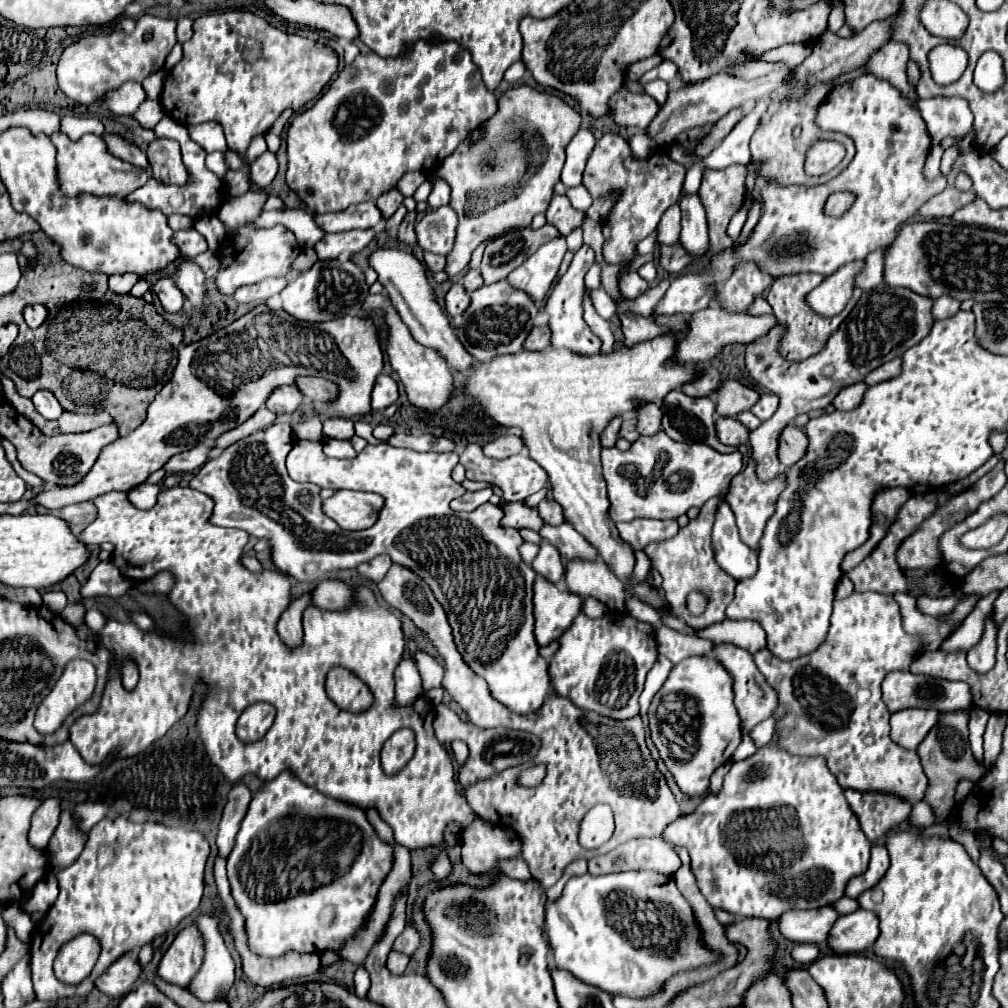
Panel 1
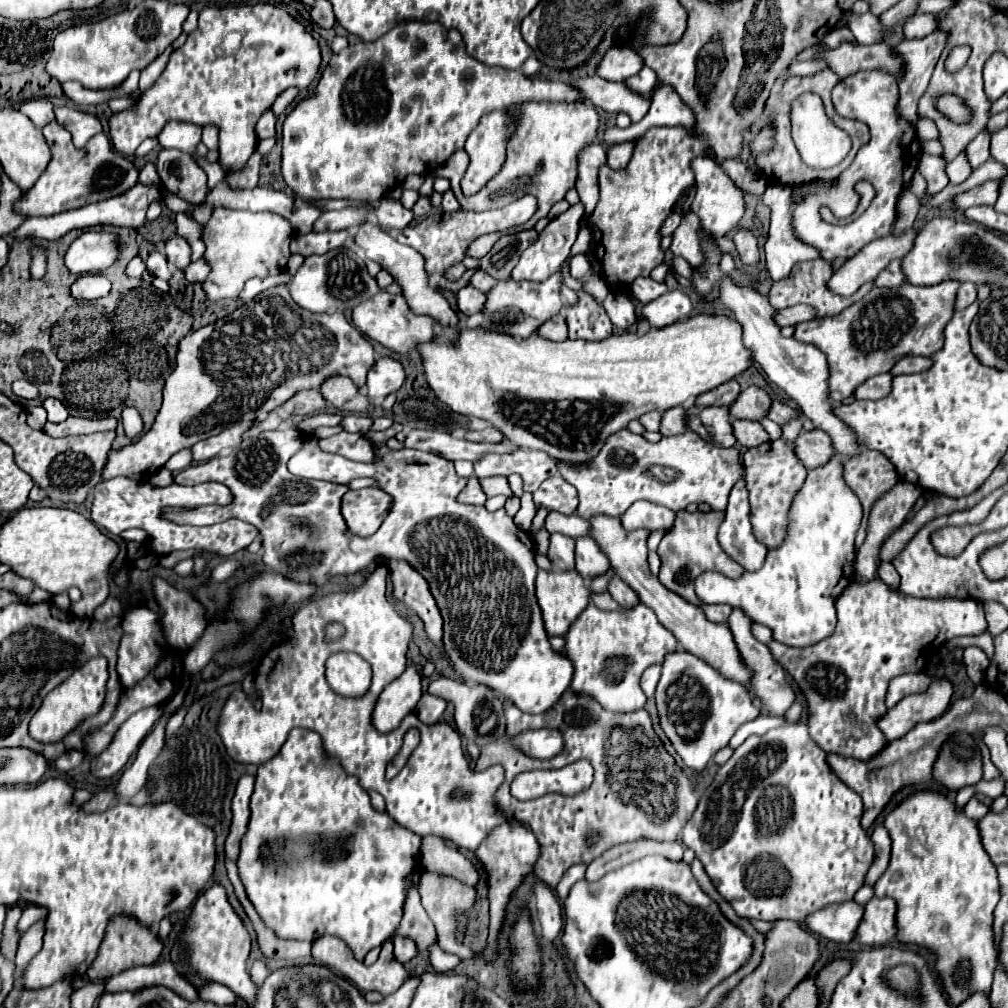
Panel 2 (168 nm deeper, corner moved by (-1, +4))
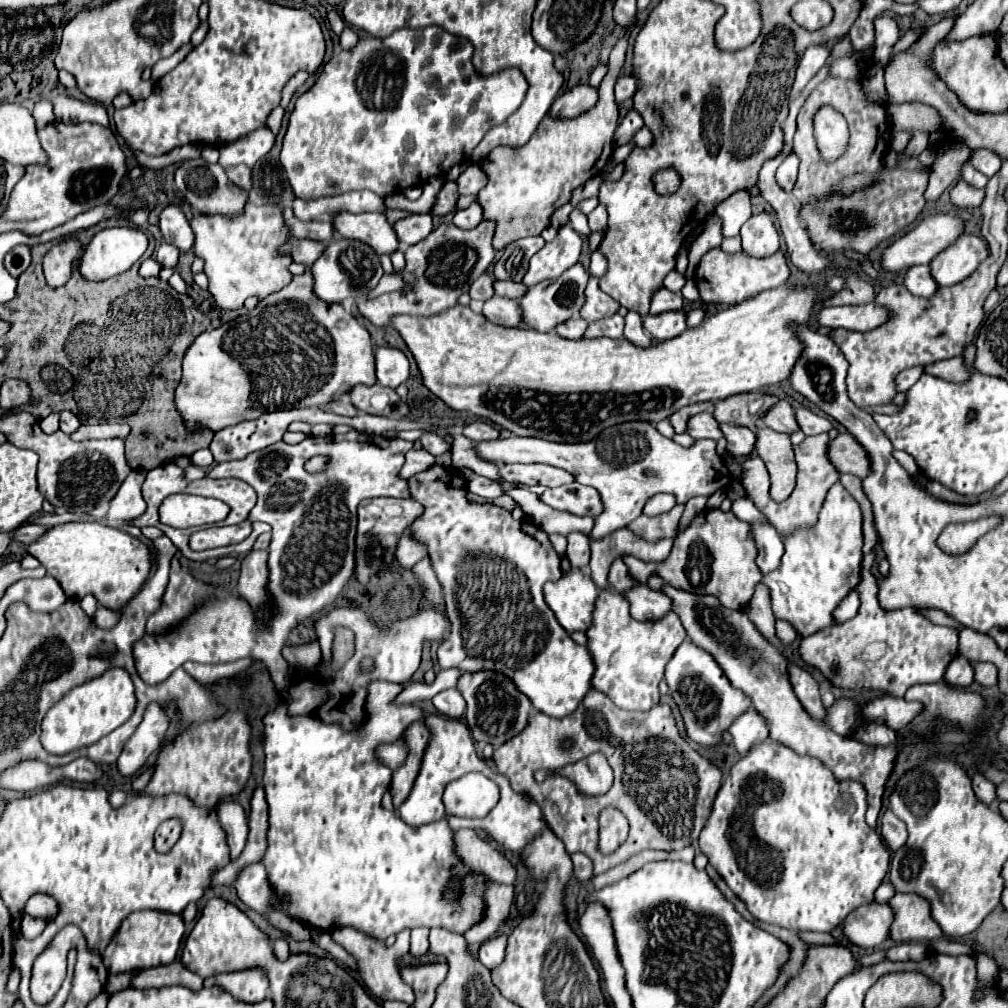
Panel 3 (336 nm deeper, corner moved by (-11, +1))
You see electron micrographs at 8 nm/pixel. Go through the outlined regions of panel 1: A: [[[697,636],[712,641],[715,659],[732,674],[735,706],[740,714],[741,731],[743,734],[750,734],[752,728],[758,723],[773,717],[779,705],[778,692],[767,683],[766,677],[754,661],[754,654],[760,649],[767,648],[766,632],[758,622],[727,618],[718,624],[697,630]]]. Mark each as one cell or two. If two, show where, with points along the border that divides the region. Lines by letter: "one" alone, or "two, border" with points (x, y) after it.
A: two, border (714, 647), (719, 642), (731, 642), (753, 654)

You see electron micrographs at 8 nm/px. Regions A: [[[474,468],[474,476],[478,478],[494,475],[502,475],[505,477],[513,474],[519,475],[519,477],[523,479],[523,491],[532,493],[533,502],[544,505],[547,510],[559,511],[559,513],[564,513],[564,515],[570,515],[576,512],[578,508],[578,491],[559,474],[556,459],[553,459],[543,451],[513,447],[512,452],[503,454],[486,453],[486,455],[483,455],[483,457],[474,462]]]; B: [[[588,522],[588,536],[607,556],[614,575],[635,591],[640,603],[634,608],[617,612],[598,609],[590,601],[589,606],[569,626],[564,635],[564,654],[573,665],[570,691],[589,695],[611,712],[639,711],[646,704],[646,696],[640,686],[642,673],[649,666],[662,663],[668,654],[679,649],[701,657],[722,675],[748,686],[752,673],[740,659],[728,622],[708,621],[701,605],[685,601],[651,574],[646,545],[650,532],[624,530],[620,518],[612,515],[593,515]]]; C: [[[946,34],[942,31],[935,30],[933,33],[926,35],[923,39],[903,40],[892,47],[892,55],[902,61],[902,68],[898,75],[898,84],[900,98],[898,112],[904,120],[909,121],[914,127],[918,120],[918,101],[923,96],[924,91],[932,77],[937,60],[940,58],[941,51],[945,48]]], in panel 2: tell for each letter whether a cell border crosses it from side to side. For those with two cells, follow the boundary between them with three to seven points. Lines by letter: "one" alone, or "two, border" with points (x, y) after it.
A: two, border (558, 473), (548, 477), (533, 493)
B: two, border (640, 603), (652, 610), (657, 619), (677, 641), (679, 648)
C: one

